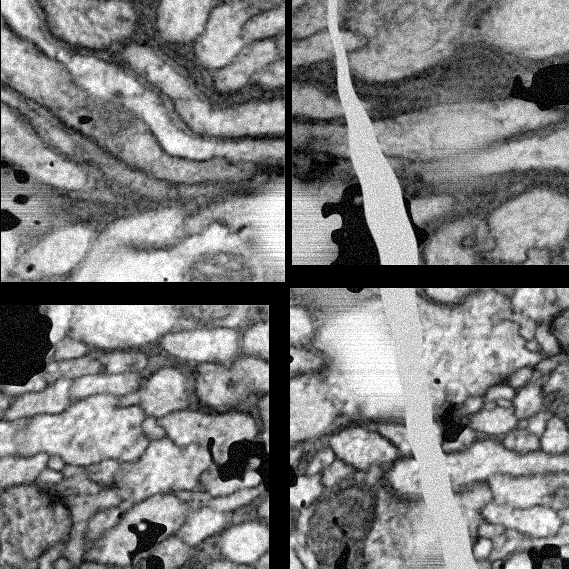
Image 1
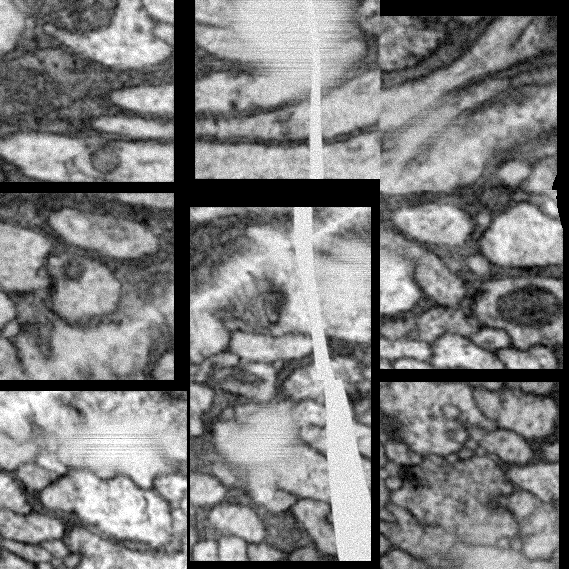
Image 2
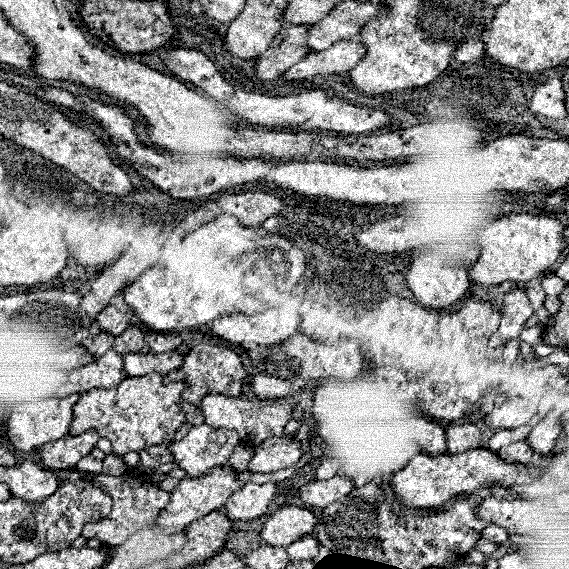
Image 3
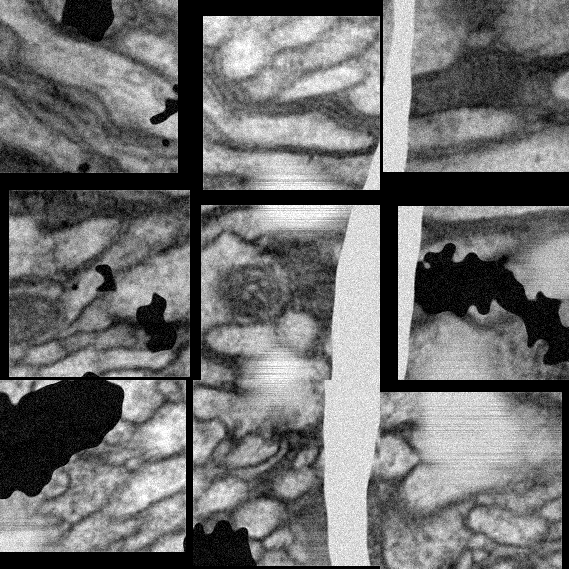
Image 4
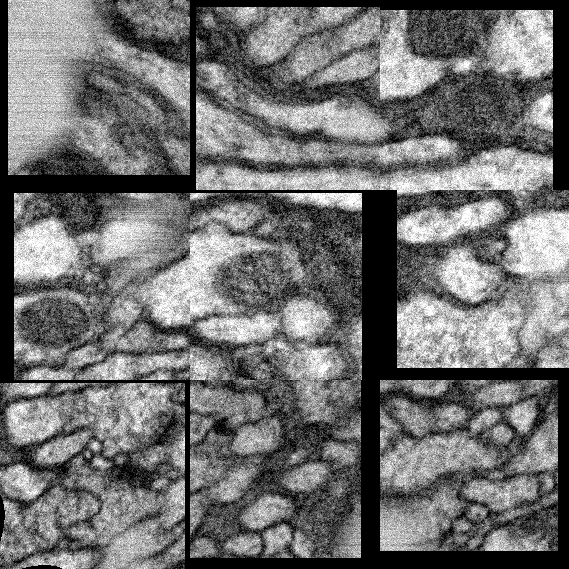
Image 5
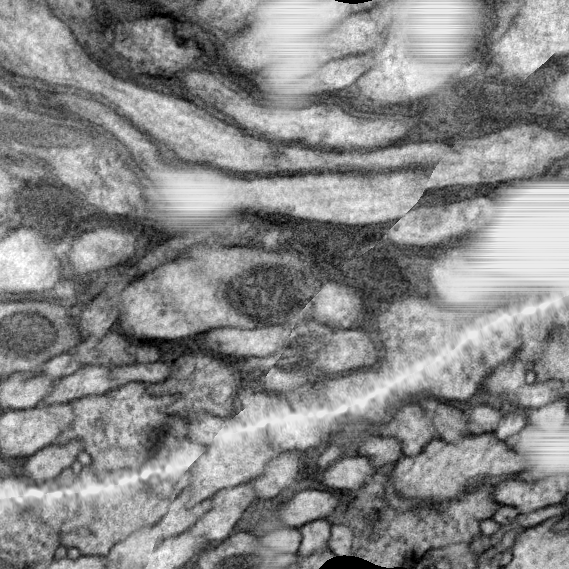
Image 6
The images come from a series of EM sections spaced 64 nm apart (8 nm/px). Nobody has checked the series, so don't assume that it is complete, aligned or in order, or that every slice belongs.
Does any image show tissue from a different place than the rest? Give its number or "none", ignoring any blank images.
none

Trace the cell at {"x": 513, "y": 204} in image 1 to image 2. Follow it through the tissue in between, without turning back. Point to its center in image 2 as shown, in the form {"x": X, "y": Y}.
{"x": 8, "y": 255}

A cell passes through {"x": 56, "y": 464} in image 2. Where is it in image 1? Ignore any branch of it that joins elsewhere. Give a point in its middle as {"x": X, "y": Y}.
{"x": 538, "y": 424}

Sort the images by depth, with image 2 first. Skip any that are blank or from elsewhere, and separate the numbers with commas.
2, 6, 5, 3, 4, 1

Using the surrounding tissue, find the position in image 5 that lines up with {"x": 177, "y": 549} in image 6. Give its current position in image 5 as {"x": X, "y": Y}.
{"x": 155, "y": 568}

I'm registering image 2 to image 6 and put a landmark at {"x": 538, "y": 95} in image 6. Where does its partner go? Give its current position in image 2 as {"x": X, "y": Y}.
{"x": 8, "y": 96}

